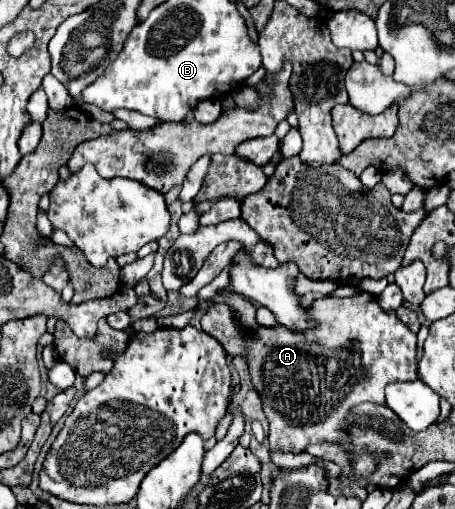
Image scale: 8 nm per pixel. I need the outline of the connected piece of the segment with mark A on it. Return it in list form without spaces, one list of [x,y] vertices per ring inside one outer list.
[[[358,293],[350,299],[326,297],[308,309],[308,315],[318,323],[316,329],[292,333],[284,327],[260,327],[256,333],[246,333],[236,327],[230,307],[214,301],[202,317],[202,329],[216,337],[228,355],[242,355],[248,361],[250,377],[262,397],[264,413],[270,421],[270,451],[302,453],[310,443],[322,441],[348,441],[346,415],[354,405],[364,401],[382,403],[384,387],[392,381],[416,379],[416,335],[396,317],[394,311],[380,309],[370,293]]]

